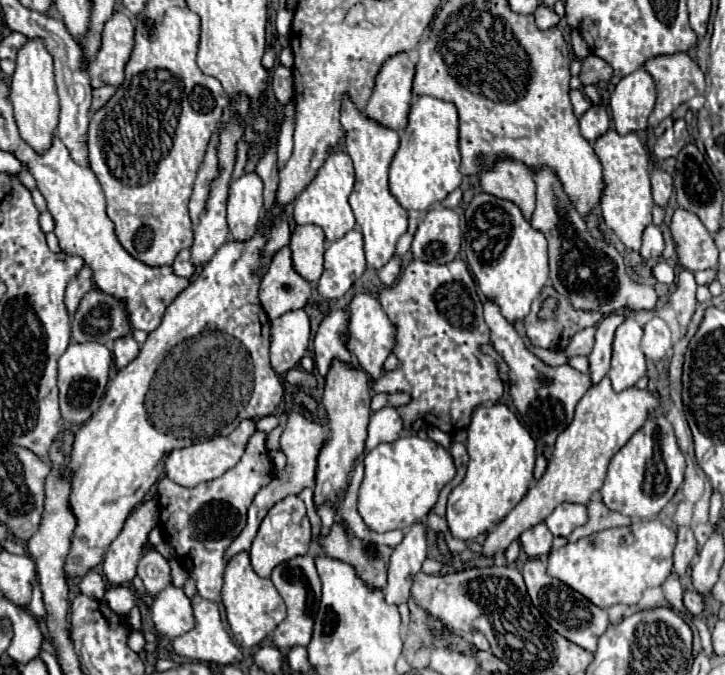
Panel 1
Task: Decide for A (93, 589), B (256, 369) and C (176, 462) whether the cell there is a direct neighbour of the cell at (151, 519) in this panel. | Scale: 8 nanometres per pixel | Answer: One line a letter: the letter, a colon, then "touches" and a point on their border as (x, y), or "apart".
A: touches (104, 577)
B: touches (116, 537)
C: apart

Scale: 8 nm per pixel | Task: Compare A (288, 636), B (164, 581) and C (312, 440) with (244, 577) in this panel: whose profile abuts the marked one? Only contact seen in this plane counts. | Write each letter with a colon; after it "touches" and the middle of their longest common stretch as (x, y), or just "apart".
A: touches (283, 603)
B: apart
C: touches (237, 553)

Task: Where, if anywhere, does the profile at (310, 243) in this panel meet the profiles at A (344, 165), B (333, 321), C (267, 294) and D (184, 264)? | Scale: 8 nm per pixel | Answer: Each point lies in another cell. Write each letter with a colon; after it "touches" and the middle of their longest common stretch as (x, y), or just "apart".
A: touches (317, 225)
B: apart
C: touches (295, 268)
D: apart

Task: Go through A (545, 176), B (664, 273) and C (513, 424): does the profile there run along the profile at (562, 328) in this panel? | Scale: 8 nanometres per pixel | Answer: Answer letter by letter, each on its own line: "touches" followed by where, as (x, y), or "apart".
A: touches (571, 301)
B: apart
C: apart

